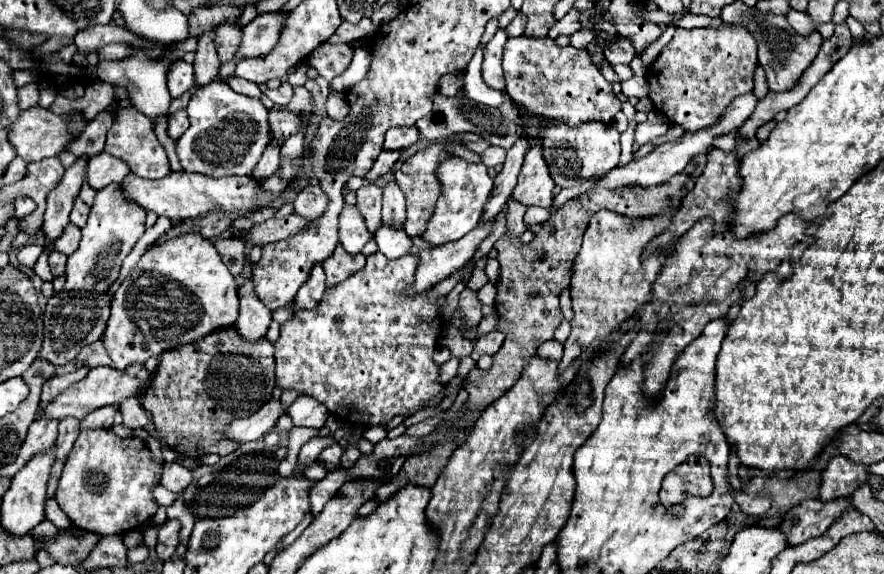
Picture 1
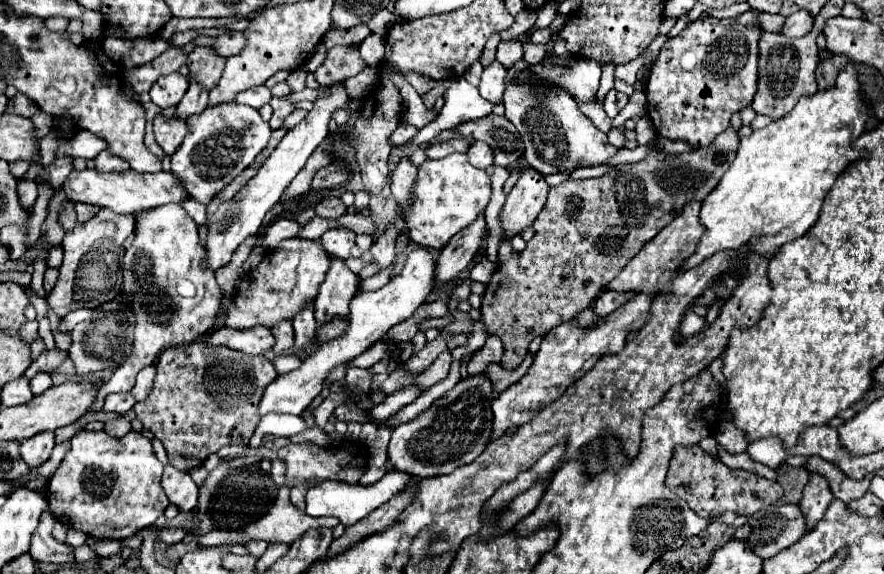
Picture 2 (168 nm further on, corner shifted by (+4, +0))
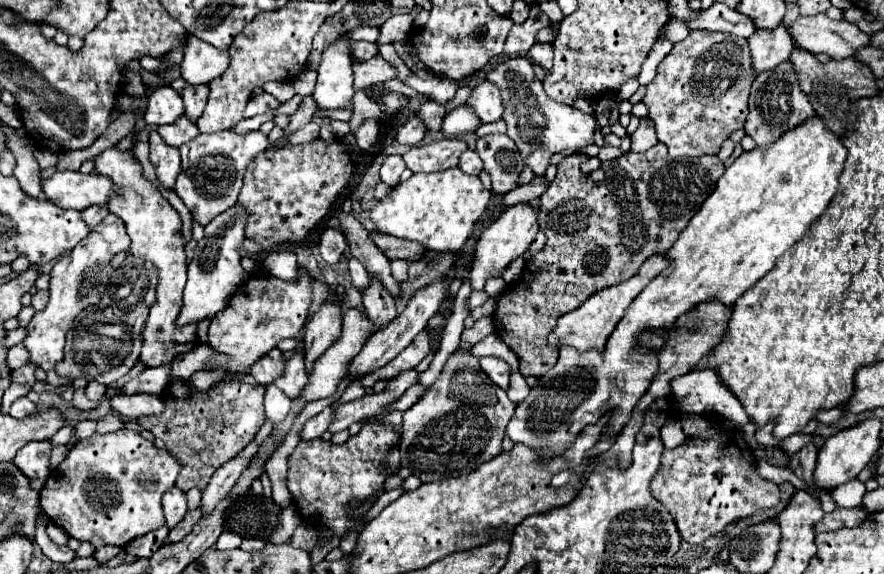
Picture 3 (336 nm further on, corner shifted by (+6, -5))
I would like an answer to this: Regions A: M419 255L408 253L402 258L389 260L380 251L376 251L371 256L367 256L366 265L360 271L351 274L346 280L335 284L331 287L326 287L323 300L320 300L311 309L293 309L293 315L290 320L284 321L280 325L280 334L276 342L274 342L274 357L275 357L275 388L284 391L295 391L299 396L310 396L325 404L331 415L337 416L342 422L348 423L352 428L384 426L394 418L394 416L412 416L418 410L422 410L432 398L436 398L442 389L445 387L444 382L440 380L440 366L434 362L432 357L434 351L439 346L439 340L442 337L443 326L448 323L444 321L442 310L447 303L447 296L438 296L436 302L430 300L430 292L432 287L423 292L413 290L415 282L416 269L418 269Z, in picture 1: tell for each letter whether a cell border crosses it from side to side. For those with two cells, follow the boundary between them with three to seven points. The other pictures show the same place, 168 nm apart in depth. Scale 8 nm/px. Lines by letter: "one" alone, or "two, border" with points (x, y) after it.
A: one

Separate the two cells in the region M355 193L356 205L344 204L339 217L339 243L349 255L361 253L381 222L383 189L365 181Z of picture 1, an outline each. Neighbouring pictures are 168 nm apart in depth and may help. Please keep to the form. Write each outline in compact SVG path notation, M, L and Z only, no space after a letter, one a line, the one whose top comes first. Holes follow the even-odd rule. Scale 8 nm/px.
M365 181L356 192L356 205L364 216L367 228L371 234L378 228L381 222L381 202L383 189L373 182Z
M343 205L339 217L338 239L341 247L345 248L349 255L361 253L362 248L373 239L357 205Z

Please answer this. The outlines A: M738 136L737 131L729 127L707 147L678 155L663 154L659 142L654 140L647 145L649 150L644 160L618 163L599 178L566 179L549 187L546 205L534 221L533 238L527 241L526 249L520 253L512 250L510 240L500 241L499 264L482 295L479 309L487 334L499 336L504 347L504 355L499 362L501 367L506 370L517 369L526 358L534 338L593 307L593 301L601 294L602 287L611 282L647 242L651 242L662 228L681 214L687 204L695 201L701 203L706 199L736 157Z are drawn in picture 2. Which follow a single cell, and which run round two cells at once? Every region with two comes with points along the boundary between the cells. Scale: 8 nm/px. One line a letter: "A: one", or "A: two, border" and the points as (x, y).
A: one

